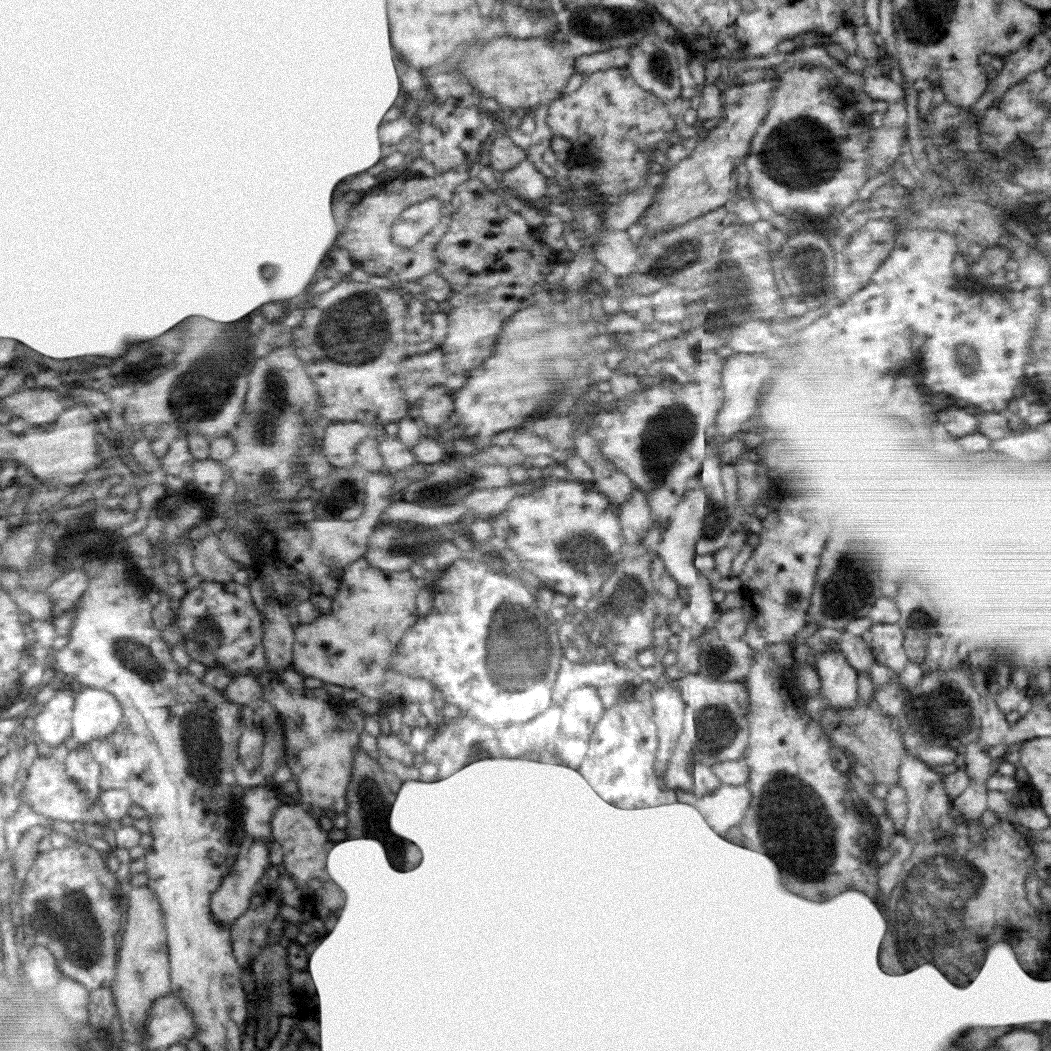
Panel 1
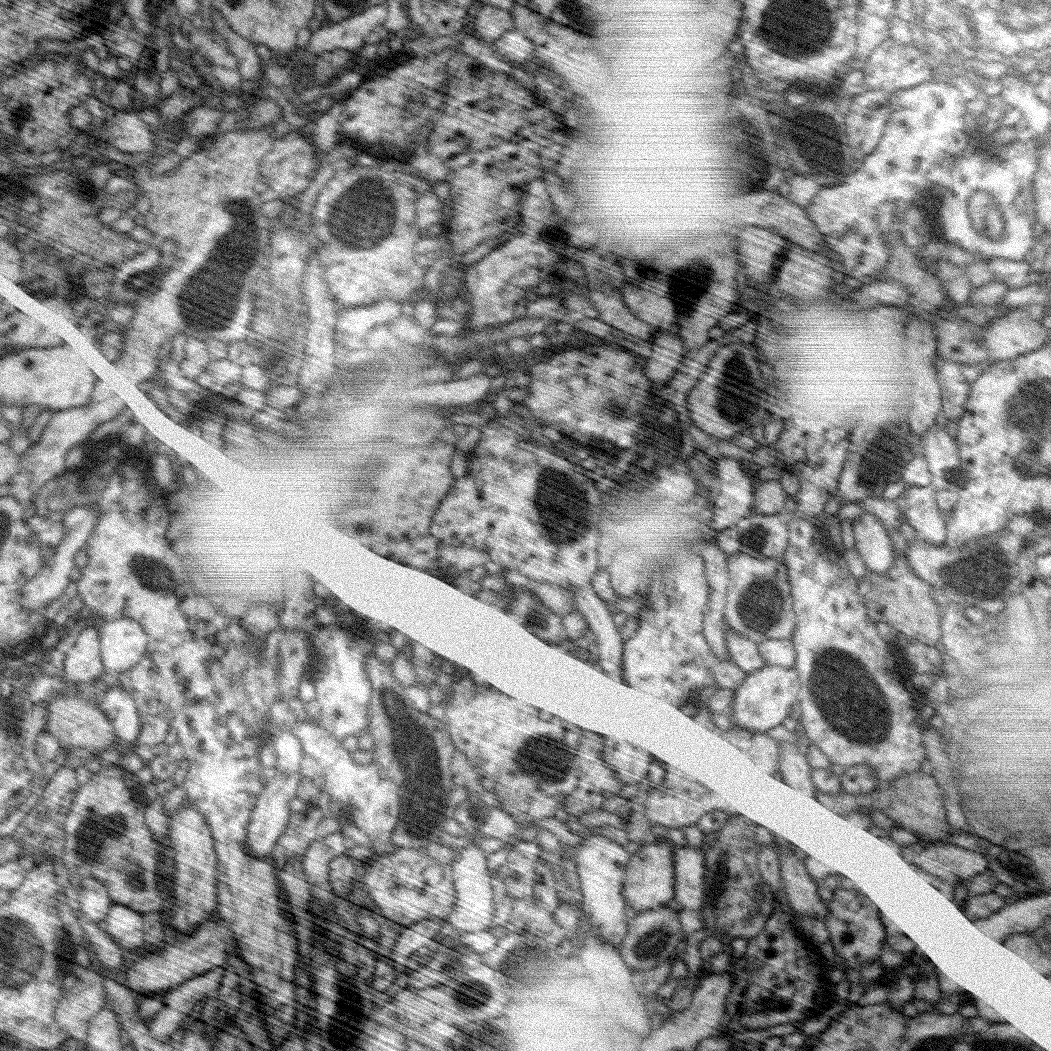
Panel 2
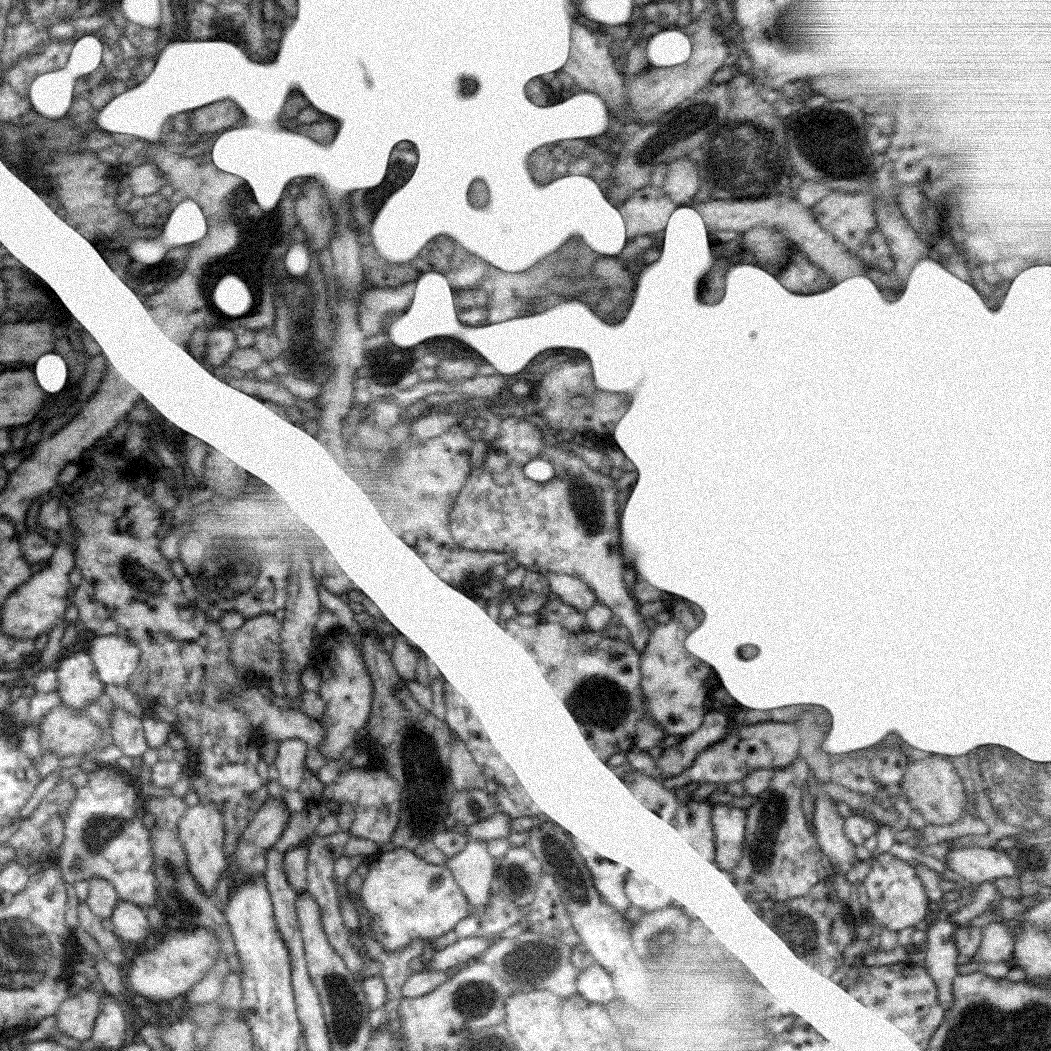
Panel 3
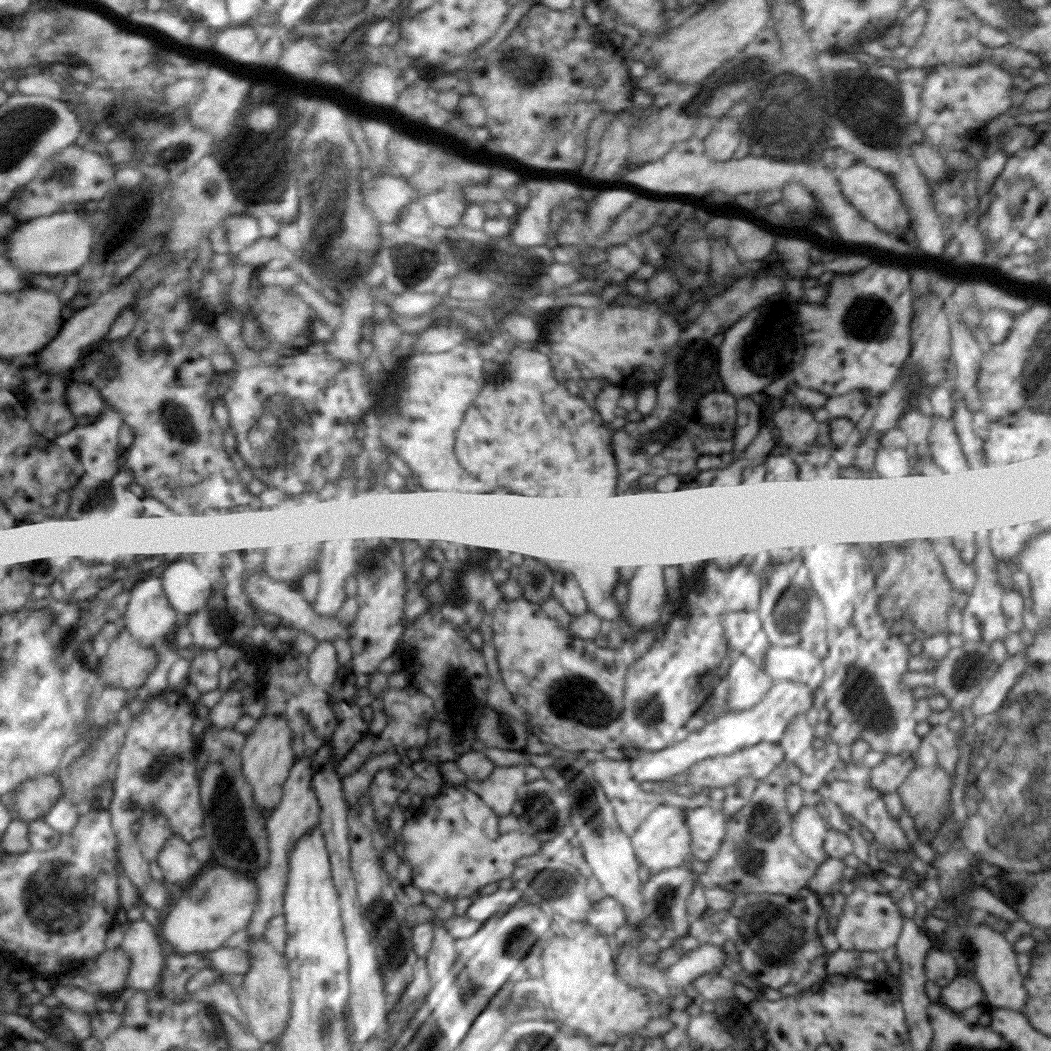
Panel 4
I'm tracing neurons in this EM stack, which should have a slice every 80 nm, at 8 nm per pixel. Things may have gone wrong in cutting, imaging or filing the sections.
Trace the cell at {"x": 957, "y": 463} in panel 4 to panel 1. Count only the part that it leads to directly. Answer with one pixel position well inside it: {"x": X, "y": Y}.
{"x": 887, "y": 641}

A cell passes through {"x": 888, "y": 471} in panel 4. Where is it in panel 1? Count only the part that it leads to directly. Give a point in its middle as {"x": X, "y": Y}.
{"x": 839, "y": 682}

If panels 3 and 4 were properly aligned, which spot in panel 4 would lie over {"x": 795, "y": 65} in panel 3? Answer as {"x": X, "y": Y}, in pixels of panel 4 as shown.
{"x": 844, "y": 21}

